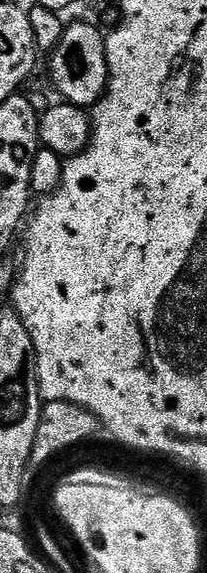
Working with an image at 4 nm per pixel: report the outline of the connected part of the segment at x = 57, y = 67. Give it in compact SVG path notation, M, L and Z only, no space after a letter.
M68 22L59 44L49 52L51 83L59 90L58 98L79 108L90 109L107 92L107 41L91 23Z

